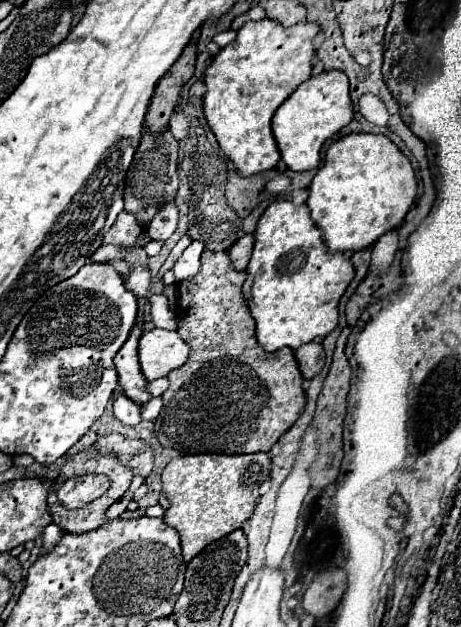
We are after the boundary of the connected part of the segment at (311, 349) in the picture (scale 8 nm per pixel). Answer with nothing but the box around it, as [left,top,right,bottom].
[295,342,325,378]

